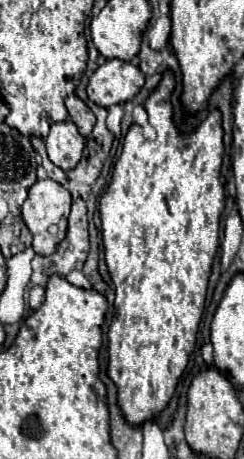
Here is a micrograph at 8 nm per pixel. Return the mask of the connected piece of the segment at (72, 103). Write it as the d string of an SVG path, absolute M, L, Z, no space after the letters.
M69 95L65 99L65 105L67 105L67 111L69 111L69 119L77 125L79 133L83 137L89 137L93 125L95 125L95 115L93 111L77 97L77 95Z

